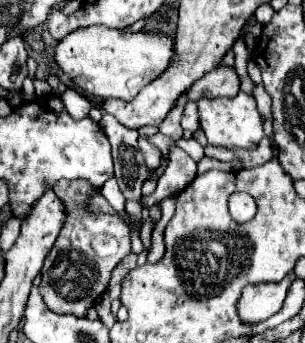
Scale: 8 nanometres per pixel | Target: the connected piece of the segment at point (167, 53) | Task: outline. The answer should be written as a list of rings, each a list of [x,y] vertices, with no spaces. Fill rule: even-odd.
[[[88,26],[70,32],[56,44],[52,56],[60,70],[68,74],[88,96],[134,100],[136,94],[156,80],[174,60],[174,36],[164,30],[140,30],[124,34],[106,26]]]

